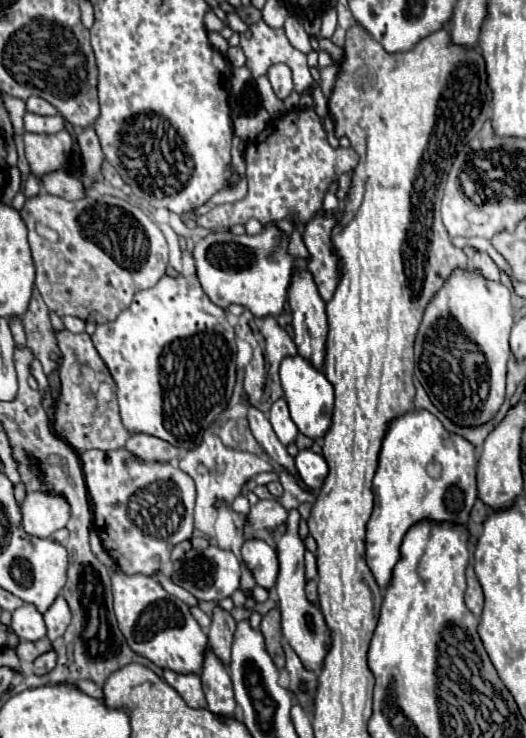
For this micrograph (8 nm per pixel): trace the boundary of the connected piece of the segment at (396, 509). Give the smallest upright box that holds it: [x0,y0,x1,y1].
[366,410,476,588]

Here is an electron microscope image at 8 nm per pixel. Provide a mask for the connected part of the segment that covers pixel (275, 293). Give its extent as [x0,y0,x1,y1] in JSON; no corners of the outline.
[192,224,296,316]

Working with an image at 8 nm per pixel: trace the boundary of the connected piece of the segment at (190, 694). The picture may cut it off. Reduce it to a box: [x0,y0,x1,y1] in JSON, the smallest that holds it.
[164,670,206,708]

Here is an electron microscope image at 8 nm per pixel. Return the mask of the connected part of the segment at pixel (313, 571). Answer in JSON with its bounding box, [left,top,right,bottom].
[304,549,318,581]

